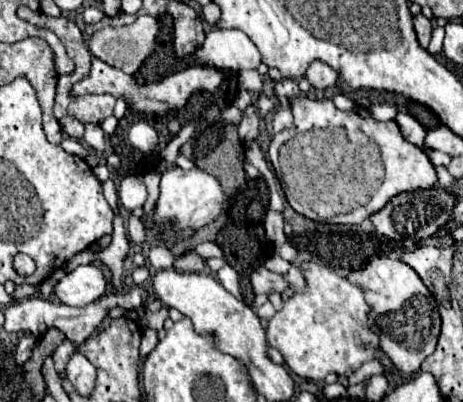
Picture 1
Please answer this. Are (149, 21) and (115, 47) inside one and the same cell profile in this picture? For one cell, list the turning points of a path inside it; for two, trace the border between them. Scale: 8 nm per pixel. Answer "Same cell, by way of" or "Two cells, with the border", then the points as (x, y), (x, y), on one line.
Same cell, by way of (132, 39)

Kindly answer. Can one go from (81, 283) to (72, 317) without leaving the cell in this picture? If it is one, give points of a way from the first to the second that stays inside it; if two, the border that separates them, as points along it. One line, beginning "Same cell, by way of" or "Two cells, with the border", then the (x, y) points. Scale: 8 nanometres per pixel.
Two cells, with the border (57, 301), (63, 304), (67, 304), (67, 306), (85, 307), (89, 304), (92, 304), (93, 302), (96, 302), (99, 298), (102, 298), (108, 291)

